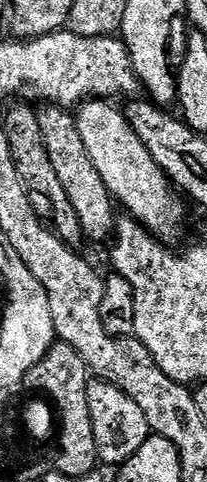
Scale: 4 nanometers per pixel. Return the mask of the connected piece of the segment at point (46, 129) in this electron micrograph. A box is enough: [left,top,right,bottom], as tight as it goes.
[37,105,116,242]

